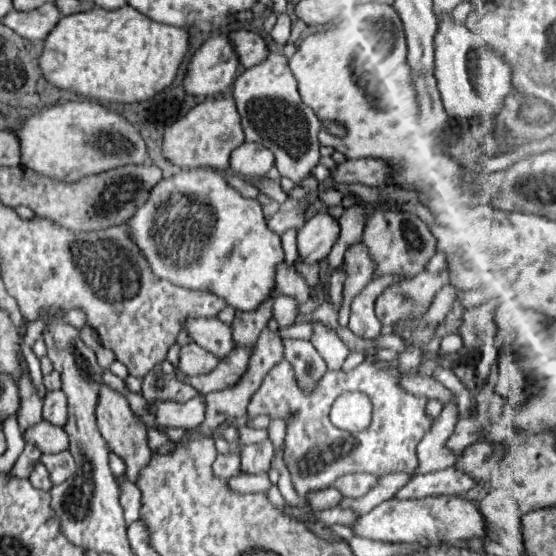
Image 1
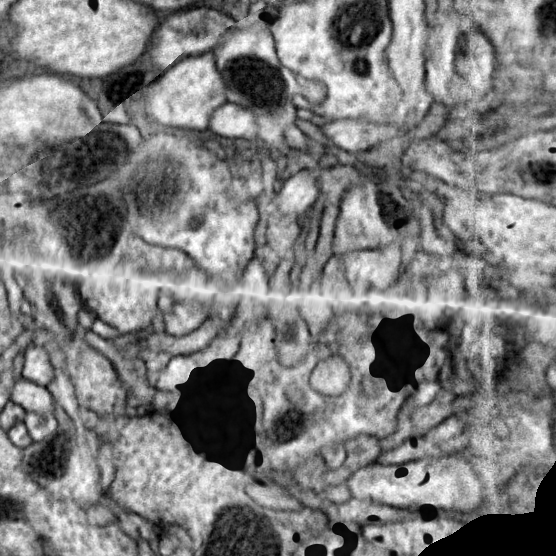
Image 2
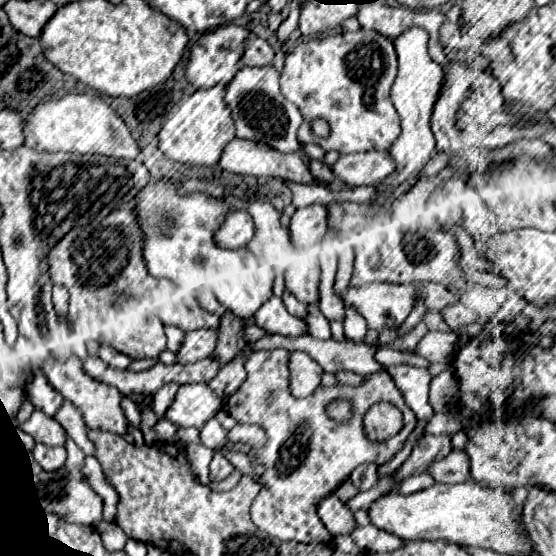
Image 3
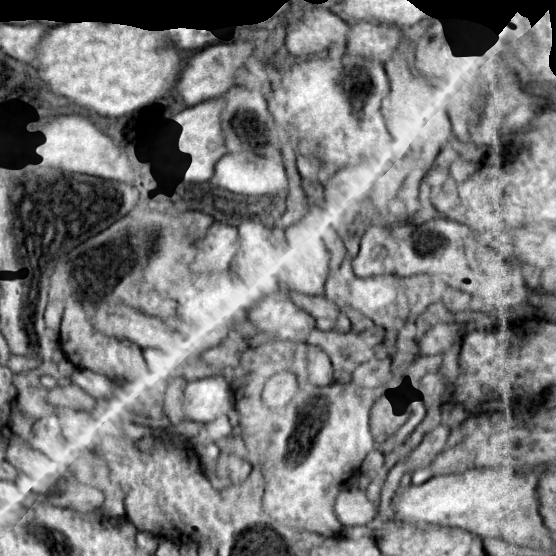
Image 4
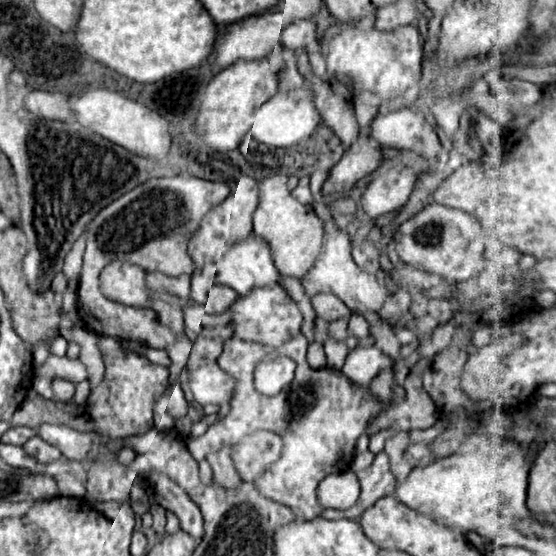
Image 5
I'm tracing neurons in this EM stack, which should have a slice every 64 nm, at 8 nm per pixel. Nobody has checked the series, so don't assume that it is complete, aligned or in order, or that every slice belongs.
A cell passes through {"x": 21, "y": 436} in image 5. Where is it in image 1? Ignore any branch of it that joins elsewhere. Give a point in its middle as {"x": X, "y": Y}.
{"x": 32, "y": 455}

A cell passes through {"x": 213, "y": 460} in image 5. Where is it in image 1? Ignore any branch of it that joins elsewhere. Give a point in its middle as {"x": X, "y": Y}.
{"x": 226, "y": 466}

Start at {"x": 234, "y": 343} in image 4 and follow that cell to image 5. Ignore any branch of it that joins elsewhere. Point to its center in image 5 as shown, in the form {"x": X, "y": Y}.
{"x": 205, "y": 352}

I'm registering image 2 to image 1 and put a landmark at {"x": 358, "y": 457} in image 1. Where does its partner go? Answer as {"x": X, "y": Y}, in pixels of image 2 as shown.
{"x": 338, "y": 422}

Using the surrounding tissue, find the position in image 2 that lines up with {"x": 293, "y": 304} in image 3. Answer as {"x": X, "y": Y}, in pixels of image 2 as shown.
{"x": 274, "y": 273}

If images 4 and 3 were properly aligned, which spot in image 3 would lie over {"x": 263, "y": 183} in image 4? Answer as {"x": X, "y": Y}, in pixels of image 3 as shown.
{"x": 274, "y": 166}

